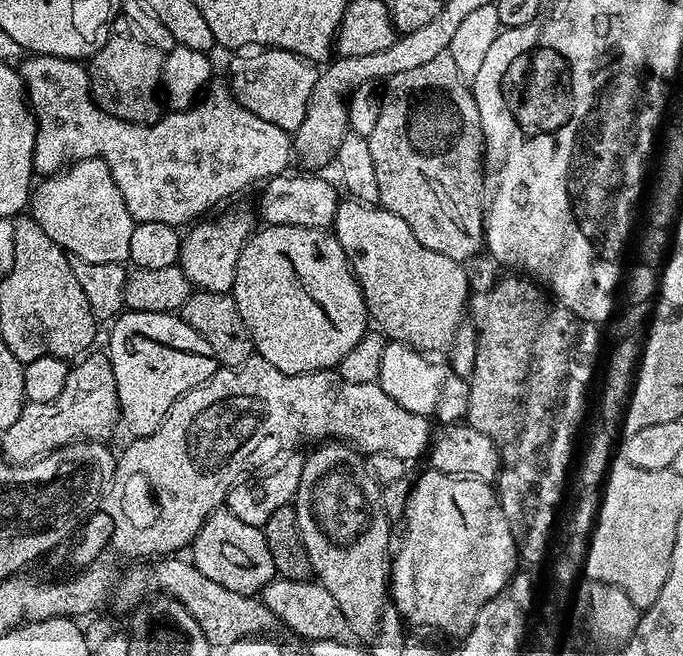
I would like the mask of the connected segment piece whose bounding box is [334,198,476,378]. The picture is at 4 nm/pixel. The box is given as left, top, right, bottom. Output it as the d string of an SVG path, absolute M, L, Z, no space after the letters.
M341 199L336 211L334 235L360 284L368 307L369 321L389 341L408 344L417 352L431 354L448 364L454 374L471 377L476 357L476 331L472 325L472 317L468 314L470 289L463 263L454 258L446 258L446 254L438 254L438 250L426 250L426 246L422 246L422 242L414 238L414 230L410 230L410 226L406 226L406 222L398 218L398 214L382 206L363 204L361 200Z

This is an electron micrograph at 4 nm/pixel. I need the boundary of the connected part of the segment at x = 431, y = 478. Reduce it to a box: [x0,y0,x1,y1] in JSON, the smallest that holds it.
[390,471,518,638]

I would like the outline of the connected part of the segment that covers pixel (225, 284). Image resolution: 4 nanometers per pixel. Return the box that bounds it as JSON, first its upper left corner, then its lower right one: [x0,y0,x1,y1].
[178,212,254,293]

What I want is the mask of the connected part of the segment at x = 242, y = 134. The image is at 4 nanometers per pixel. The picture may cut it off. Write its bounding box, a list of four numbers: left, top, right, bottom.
[19,54,294,226]

